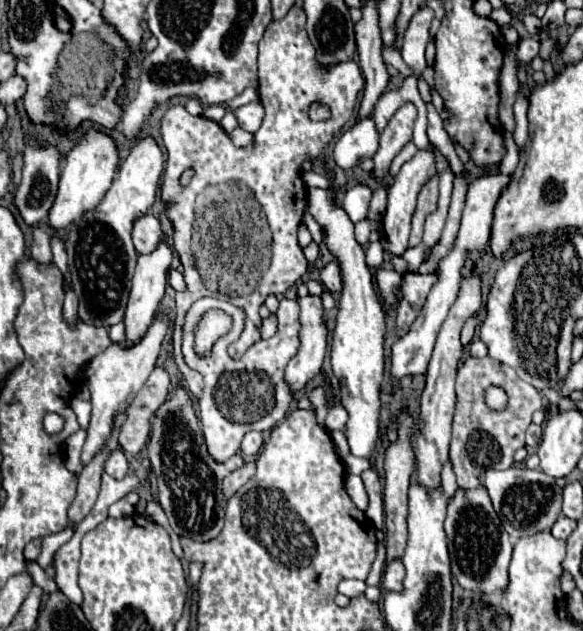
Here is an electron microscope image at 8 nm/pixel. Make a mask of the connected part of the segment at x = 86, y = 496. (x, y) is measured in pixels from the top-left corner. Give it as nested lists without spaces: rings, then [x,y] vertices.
[[[120,412],[116,414],[116,422],[112,422],[112,434],[108,438],[108,442],[104,444],[104,448],[84,466],[82,474],[78,476],[78,494],[68,510],[68,518],[74,524],[78,524],[94,506],[96,502],[96,496],[98,496],[98,490],[100,490],[100,476],[104,472],[104,462],[108,458],[108,454],[118,448],[118,434],[120,434],[120,428],[126,420],[126,412]]]

